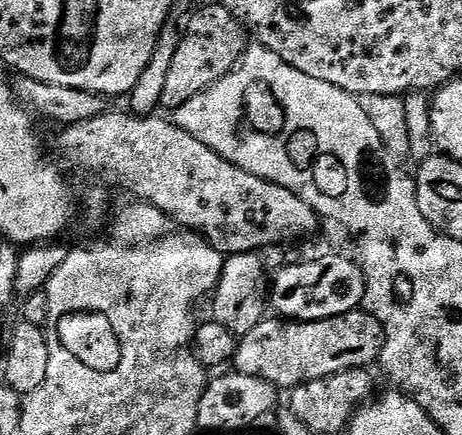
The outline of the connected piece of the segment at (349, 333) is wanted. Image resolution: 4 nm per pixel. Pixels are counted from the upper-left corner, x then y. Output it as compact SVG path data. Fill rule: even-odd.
M358 309L335 316L329 320L288 321L286 318L267 317L257 327L238 340L235 357L232 361L234 370L241 374L264 378L275 388L292 389L313 379L327 378L329 375L343 373L345 370L368 368L382 356L384 347L384 328L375 316L367 310Z

